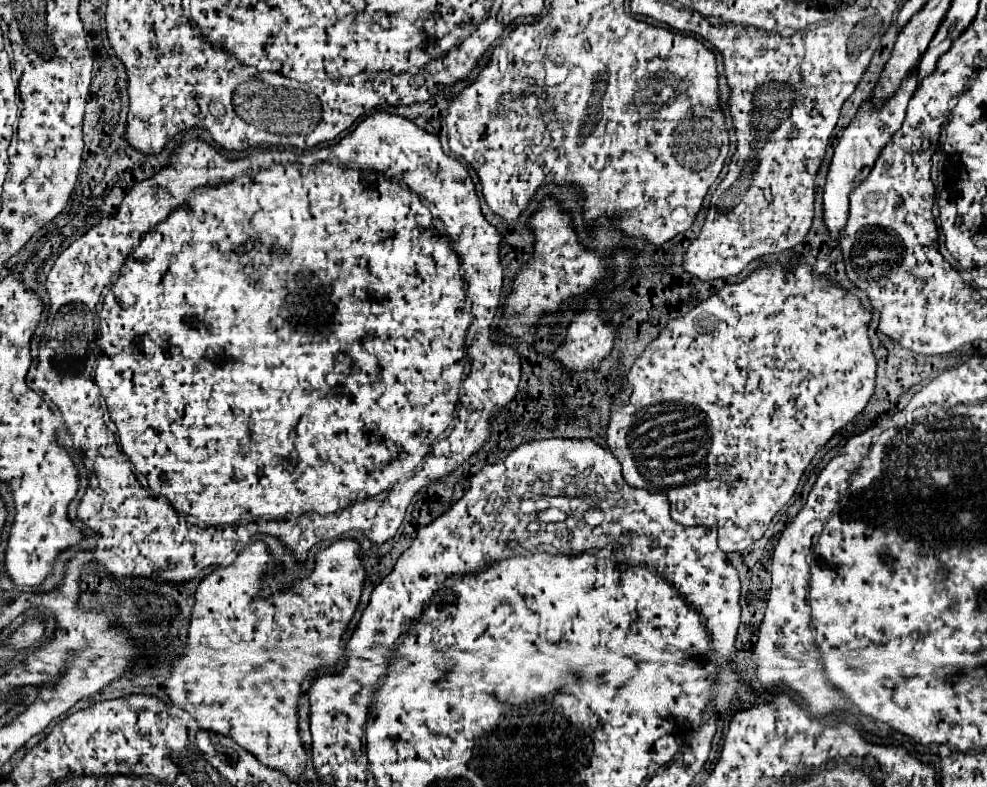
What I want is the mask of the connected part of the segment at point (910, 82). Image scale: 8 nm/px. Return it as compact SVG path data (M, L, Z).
M909 74L903 84L899 86L899 90L887 98L887 102L877 108L871 104L871 98L859 108L859 112L855 114L855 118L851 120L851 124L845 128L837 148L835 148L835 156L833 162L829 166L829 174L827 174L827 184L825 184L825 224L831 232L831 238L837 238L839 232L843 230L847 218L849 218L849 192L867 178L867 174L871 172L879 152L883 150L883 146L891 140L891 136L901 128L903 118L905 118L905 108L907 102L911 100L913 92L917 90L917 80L915 74Z

